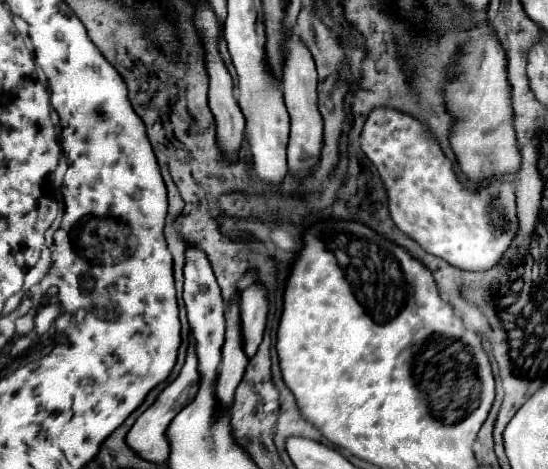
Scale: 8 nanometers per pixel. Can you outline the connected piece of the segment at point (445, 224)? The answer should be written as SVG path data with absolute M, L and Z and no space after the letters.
M381 107L375 109L365 127L363 127L363 139L361 147L365 155L375 163L387 193L389 193L389 213L395 225L409 235L413 241L417 241L427 253L437 255L451 265L467 271L481 271L483 267L491 267L491 263L497 263L507 249L507 243L515 237L517 231L517 219L515 219L515 193L513 193L513 183L505 179L493 181L493 185L487 185L483 193L469 193L463 189L463 185L457 181L451 161L445 159L441 147L429 137L427 127L413 119L407 113Z

